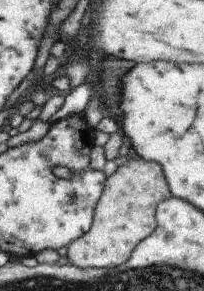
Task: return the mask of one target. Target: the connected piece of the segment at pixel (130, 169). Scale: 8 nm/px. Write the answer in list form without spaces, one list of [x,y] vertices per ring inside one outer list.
[[[130,155],[126,163],[105,176],[105,182],[93,209],[88,231],[66,246],[68,263],[79,268],[115,268],[126,261],[128,253],[155,228],[155,207],[172,196],[158,162],[147,162]]]

